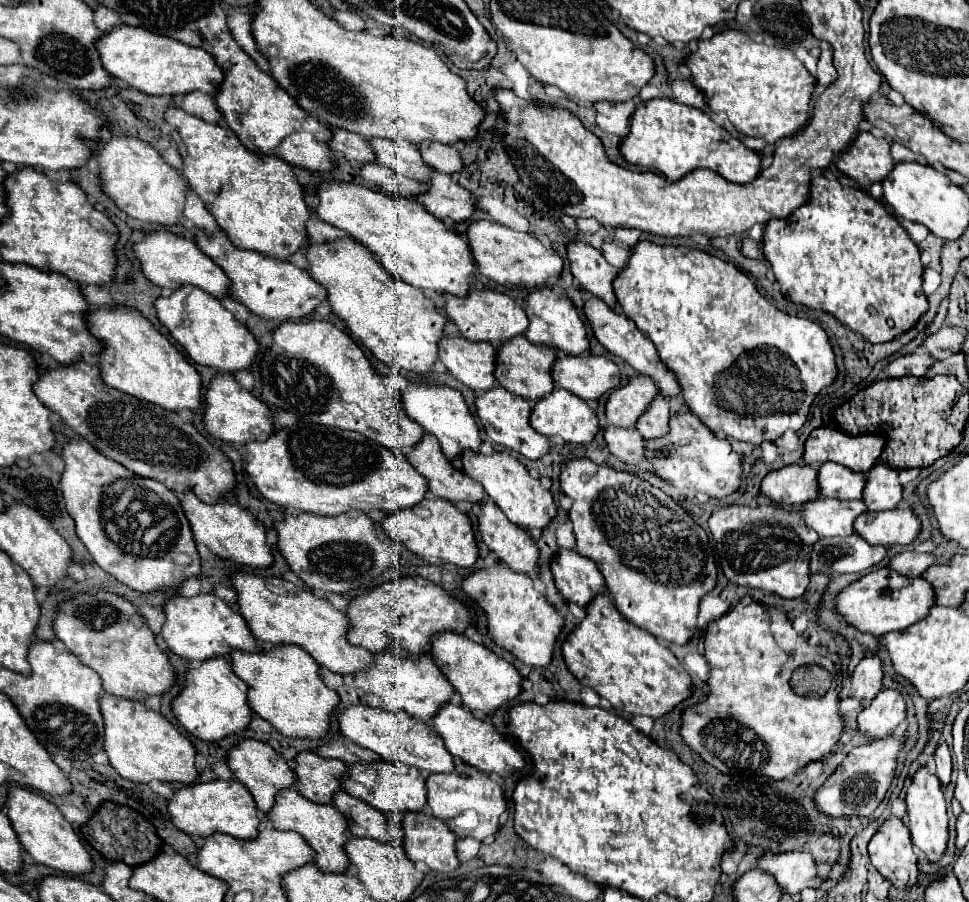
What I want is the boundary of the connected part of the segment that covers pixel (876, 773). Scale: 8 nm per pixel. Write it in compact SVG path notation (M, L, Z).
M884 737L850 751L842 765L838 765L838 769L828 777L828 781L814 793L814 803L818 811L828 817L870 817L892 783L896 771L896 757L902 747L902 741L902 737Z

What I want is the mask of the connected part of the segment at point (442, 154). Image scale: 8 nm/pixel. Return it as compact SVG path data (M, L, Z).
M420 143L420 155L424 155L424 163L442 173L456 173L462 169L460 151L452 145L444 143Z

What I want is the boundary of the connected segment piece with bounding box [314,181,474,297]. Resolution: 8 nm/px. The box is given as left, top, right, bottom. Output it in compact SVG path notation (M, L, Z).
M342 181L318 185L316 197L320 205L314 207L314 213L332 227L346 231L356 243L362 243L392 275L420 289L446 291L460 297L468 293L468 281L474 273L468 243L458 233L446 229L418 201L382 195L368 187Z

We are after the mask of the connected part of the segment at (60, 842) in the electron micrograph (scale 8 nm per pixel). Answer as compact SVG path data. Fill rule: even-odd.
M12 787L6 799L6 815L22 843L22 847L32 855L36 863L62 871L66 875L82 875L92 871L92 859L84 849L80 837L72 829L72 825L64 819L54 803L44 799L26 787Z

